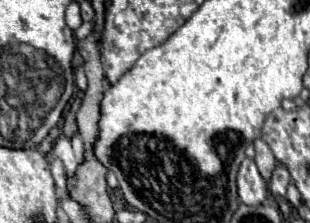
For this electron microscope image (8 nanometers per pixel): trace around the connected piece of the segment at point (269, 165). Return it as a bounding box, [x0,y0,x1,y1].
[254,138,276,180]

